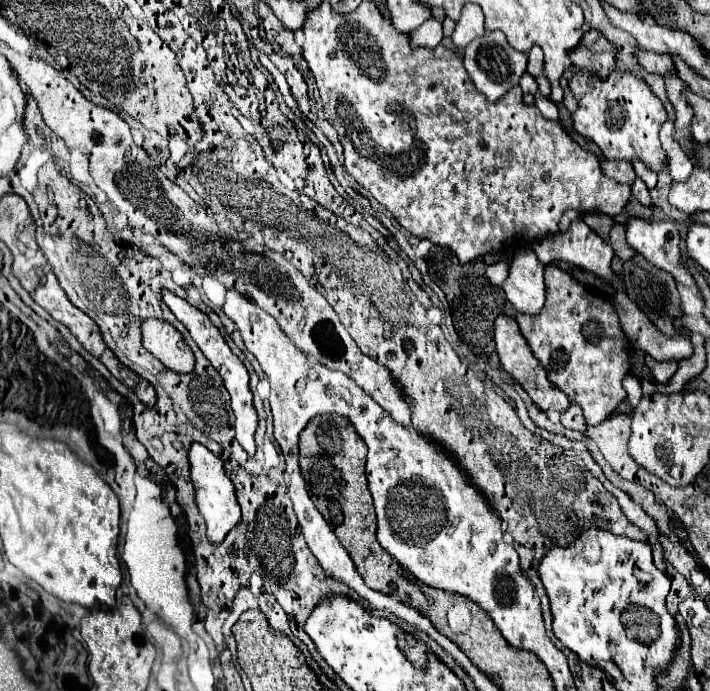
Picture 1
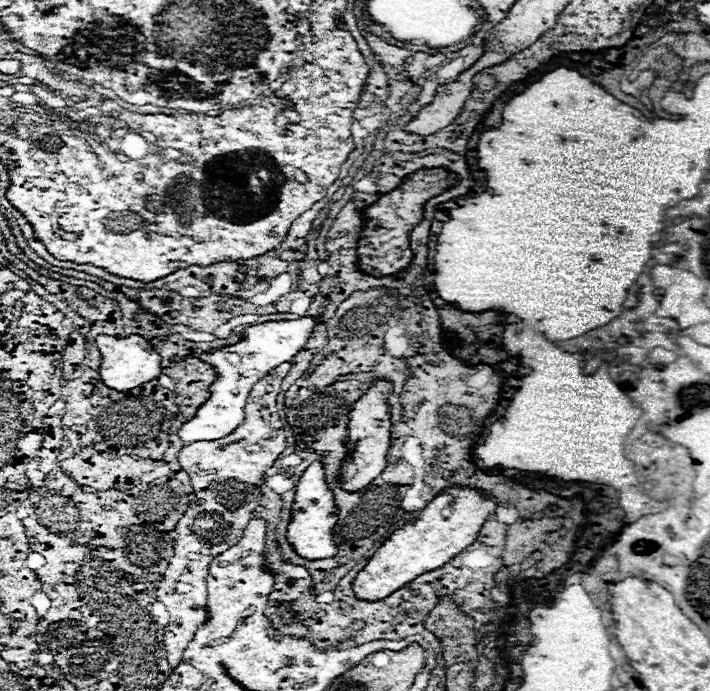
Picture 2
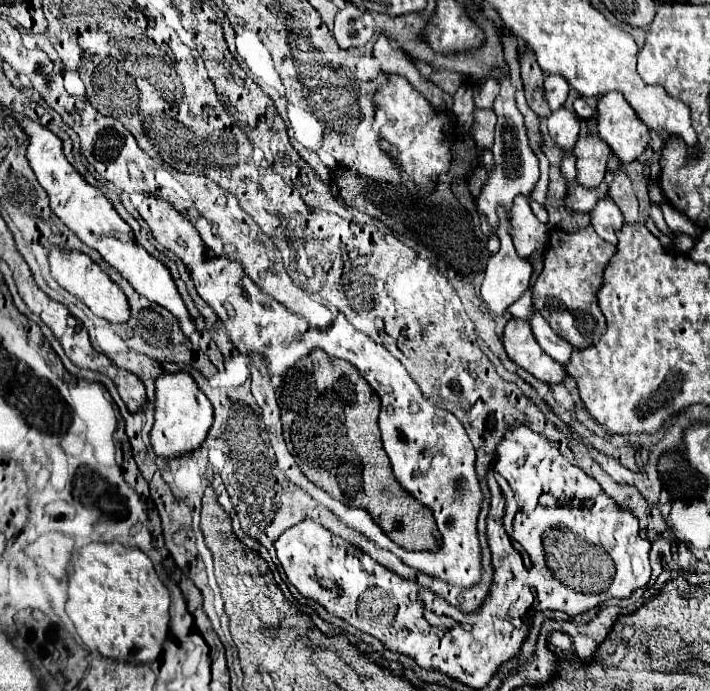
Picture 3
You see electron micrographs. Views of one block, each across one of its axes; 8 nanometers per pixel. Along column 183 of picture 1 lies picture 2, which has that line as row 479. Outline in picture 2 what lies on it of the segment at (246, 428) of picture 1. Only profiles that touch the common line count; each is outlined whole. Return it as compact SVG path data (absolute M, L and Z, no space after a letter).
M310 464L296 484L294 502L290 508L290 524L286 530L286 540L298 556L304 560L320 560L336 554L336 544L332 540L332 528L336 524L336 508L332 504L332 490L324 482L322 464Z

